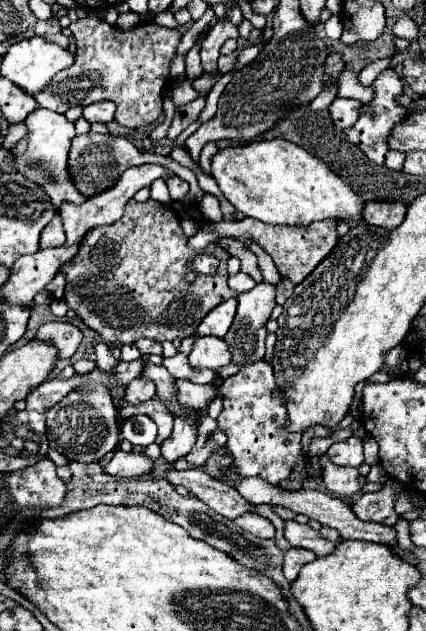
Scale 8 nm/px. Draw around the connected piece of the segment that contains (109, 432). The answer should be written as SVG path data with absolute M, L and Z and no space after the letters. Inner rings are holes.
M86 385L68 393L62 401L46 411L46 435L52 449L66 455L70 461L102 461L108 453L116 451L120 443L120 425L114 399L108 393L106 385Z

